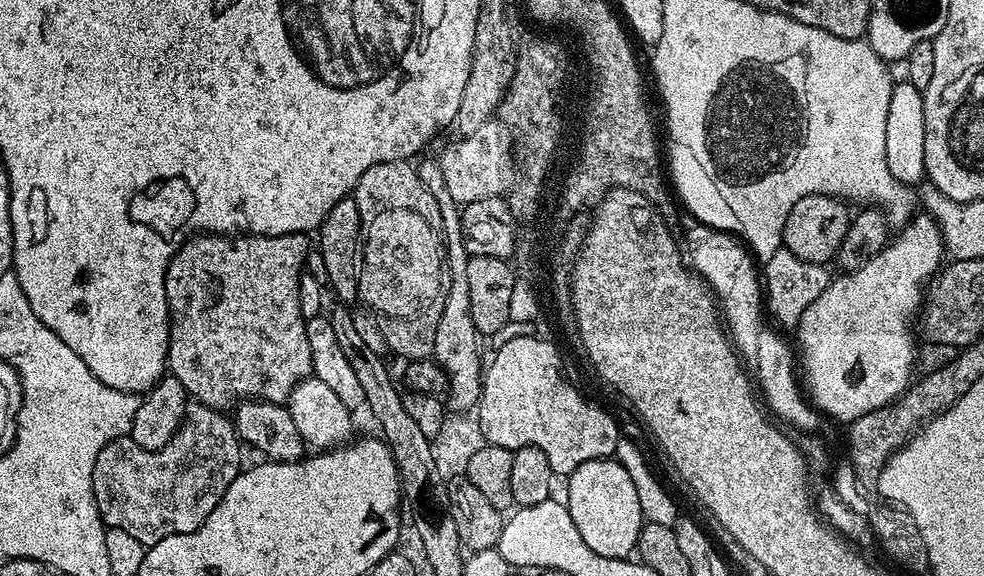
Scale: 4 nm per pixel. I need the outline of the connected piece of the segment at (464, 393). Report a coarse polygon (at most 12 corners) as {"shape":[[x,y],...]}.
{"shape":[[439,159],[418,164],[444,223],[447,280],[432,356],[457,412],[480,402],[461,209]]}

